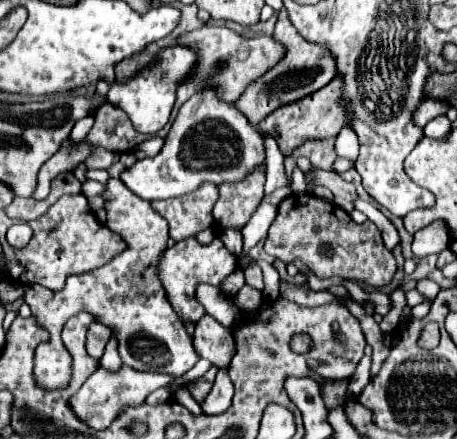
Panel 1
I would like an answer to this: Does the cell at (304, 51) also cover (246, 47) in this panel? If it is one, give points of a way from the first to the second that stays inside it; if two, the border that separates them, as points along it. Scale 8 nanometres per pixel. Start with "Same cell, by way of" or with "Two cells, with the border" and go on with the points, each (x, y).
Two cells, with the border (248, 87), (253, 82), (258, 81), (259, 78), (262, 78), (263, 74), (274, 69), (286, 57), (286, 46), (274, 36)

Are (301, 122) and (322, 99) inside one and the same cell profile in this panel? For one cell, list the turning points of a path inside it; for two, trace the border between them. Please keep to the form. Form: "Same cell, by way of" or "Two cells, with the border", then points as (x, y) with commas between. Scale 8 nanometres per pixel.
Same cell, by way of (314, 114)

